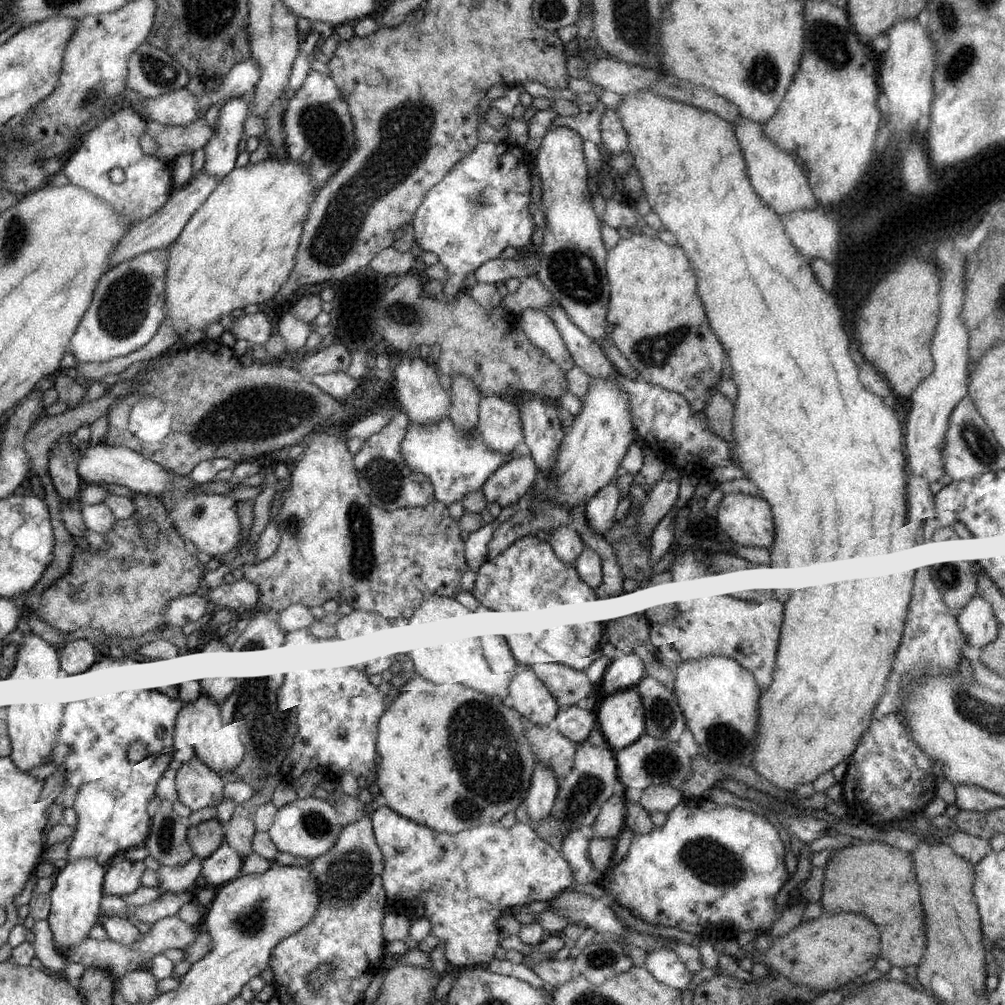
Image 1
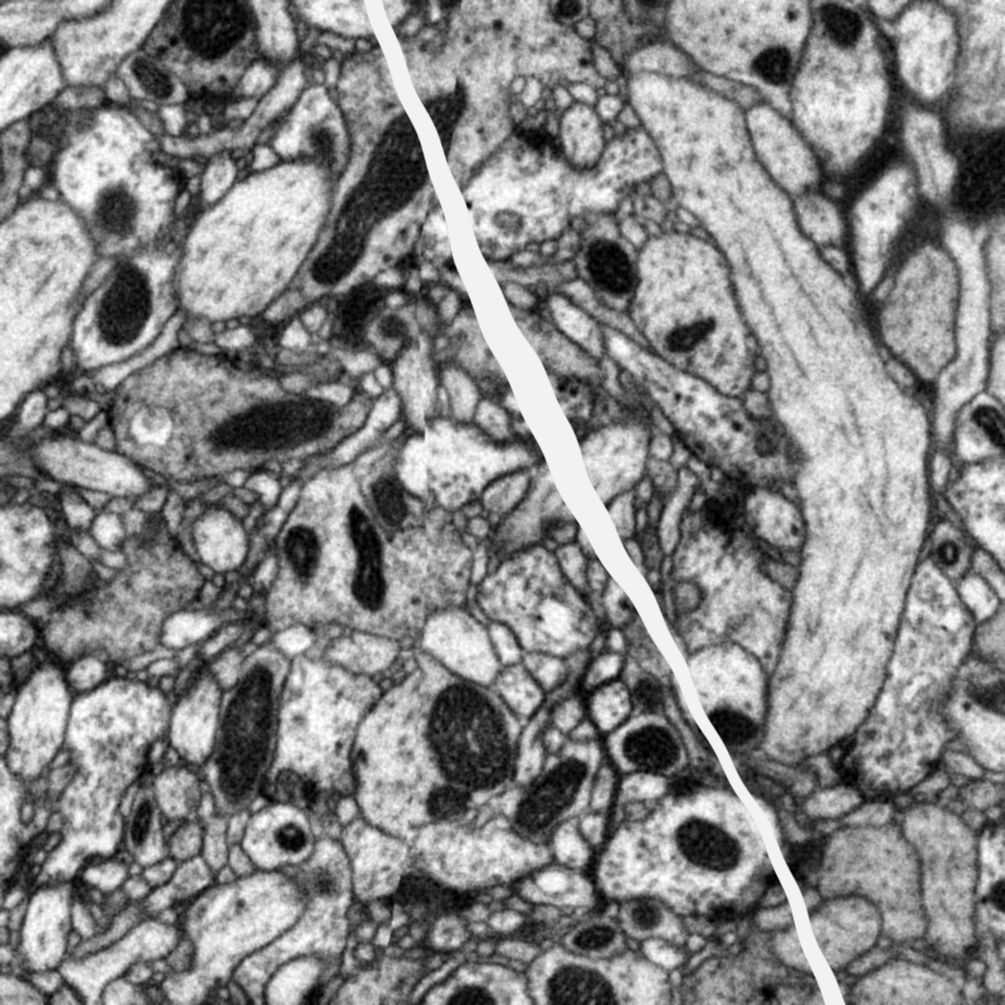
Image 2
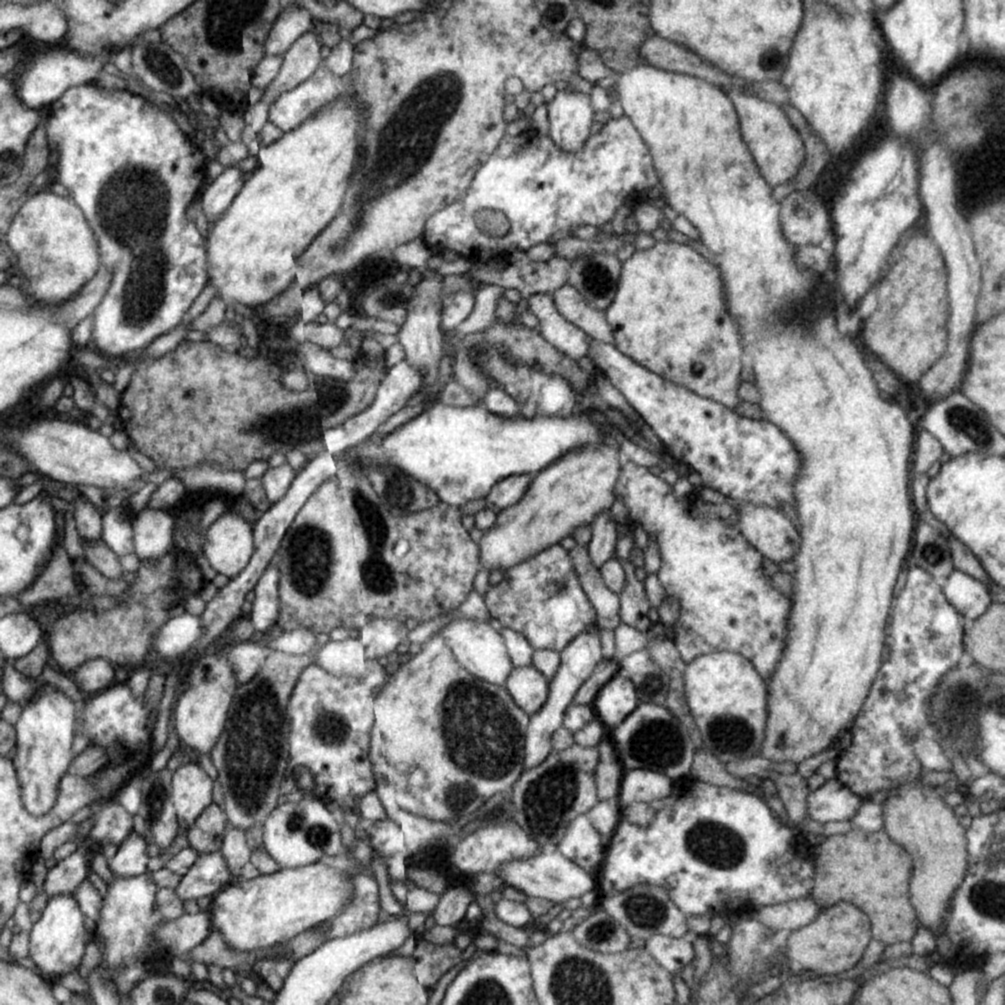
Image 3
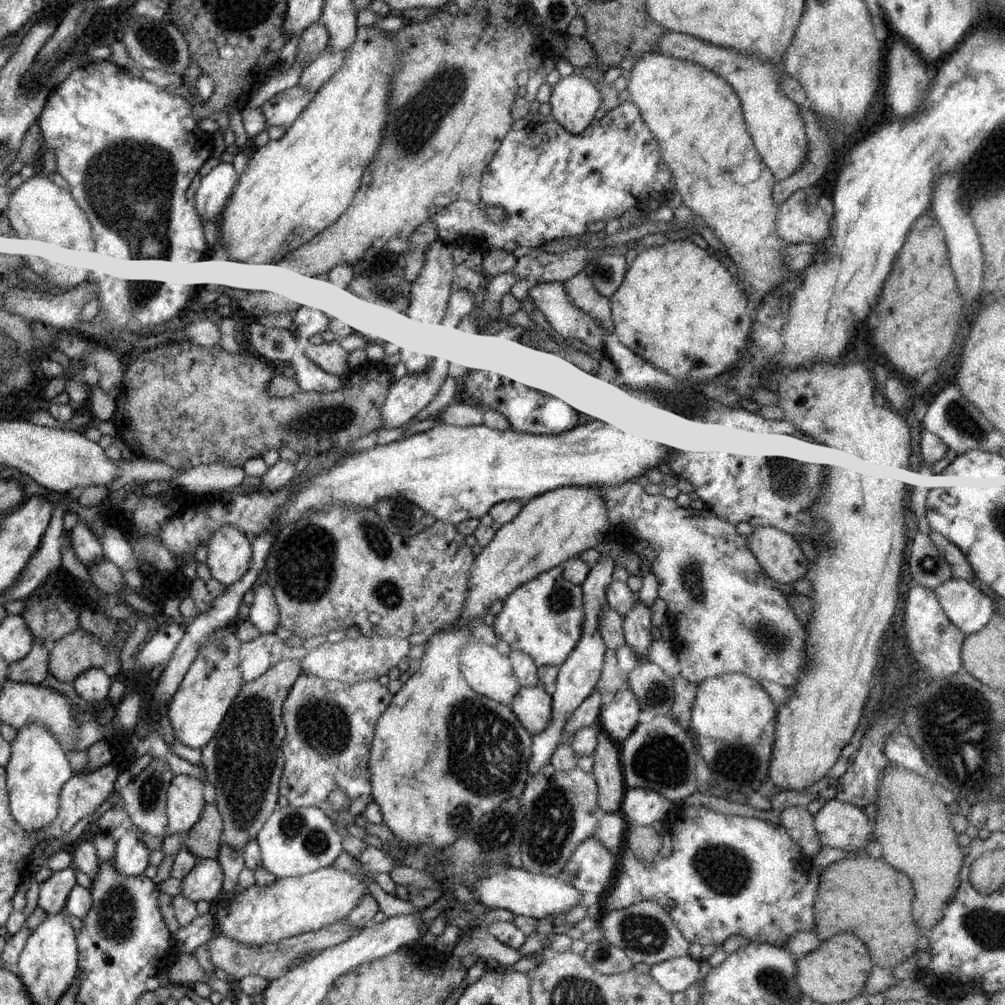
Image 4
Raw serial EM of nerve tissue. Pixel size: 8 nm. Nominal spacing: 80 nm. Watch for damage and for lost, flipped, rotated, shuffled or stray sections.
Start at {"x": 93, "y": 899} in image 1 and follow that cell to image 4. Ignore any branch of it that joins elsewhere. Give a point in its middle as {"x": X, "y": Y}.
{"x": 48, "y": 965}

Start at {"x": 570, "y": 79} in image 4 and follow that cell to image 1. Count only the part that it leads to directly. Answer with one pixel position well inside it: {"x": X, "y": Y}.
{"x": 573, "y": 263}

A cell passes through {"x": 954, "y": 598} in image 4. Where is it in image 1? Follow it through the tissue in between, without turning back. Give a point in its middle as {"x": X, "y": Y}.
{"x": 977, "y": 620}

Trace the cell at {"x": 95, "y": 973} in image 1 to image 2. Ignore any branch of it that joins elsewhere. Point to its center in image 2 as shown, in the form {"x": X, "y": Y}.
{"x": 66, "y": 1004}

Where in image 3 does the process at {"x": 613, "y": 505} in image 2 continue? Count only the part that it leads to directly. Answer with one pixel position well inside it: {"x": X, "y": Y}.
{"x": 602, "y": 547}

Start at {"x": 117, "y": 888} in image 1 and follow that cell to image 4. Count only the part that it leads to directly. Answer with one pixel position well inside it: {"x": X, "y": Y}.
{"x": 132, "y": 856}

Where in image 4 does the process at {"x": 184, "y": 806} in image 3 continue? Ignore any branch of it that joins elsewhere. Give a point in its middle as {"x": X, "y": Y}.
{"x": 185, "y": 796}

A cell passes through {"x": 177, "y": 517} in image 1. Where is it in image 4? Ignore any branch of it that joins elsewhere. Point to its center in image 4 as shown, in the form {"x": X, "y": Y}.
{"x": 231, "y": 556}

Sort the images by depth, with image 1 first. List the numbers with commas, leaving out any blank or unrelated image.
1, 2, 3, 4

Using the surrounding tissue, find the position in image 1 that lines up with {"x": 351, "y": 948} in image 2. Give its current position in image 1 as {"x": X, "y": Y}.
{"x": 386, "y": 938}

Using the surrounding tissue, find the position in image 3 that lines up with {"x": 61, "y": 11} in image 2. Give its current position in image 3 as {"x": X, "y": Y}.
{"x": 77, "y": 7}

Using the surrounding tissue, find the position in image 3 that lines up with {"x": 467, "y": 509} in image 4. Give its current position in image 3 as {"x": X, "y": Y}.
{"x": 467, "y": 492}

